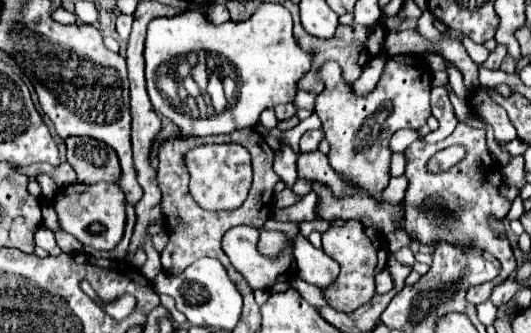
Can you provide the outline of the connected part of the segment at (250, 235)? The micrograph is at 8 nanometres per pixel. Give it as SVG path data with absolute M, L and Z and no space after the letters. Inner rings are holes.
M234 227L224 233L222 251L252 289L270 289L280 279L286 281L296 273L296 263L292 263L292 243L286 247L286 253L270 261L256 251L258 237L258 227Z

